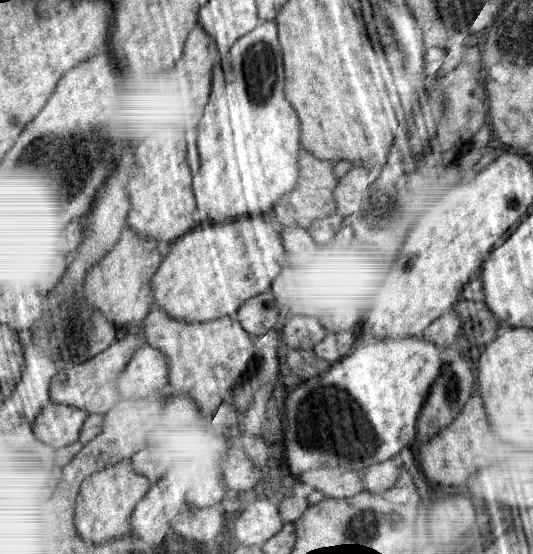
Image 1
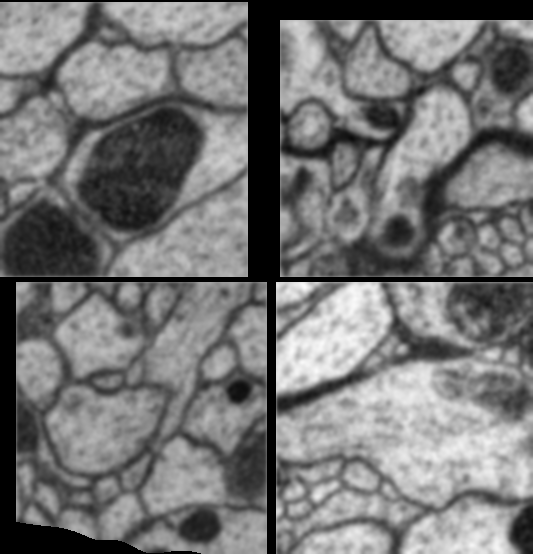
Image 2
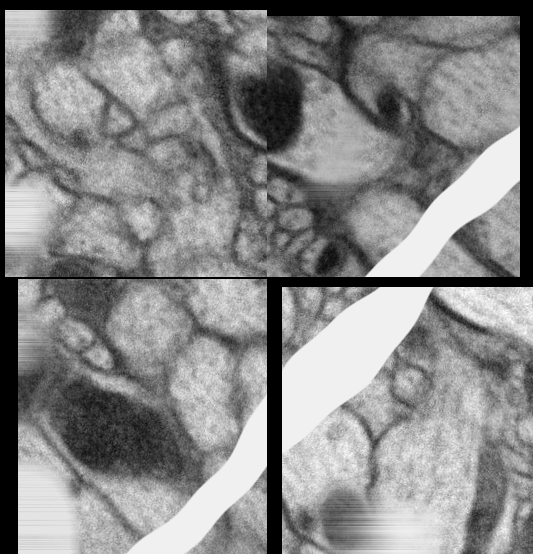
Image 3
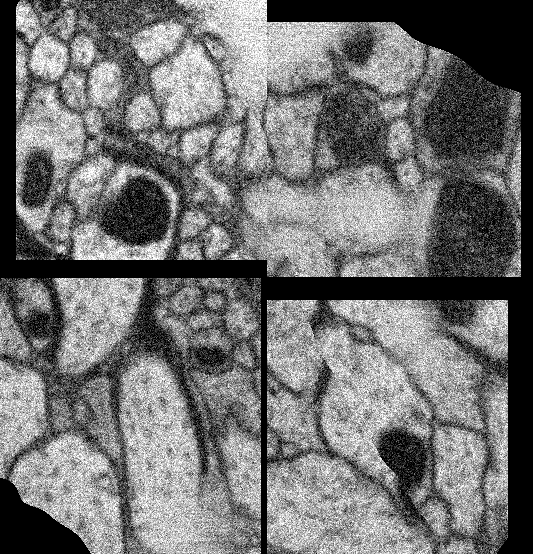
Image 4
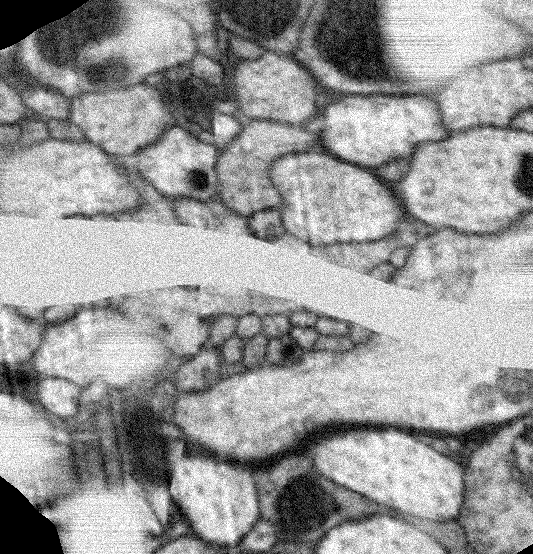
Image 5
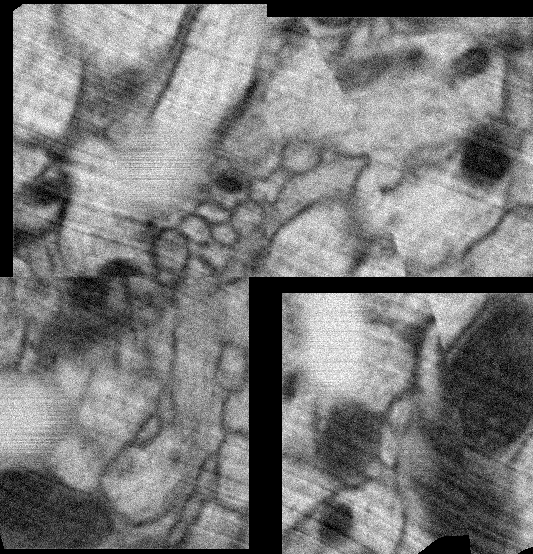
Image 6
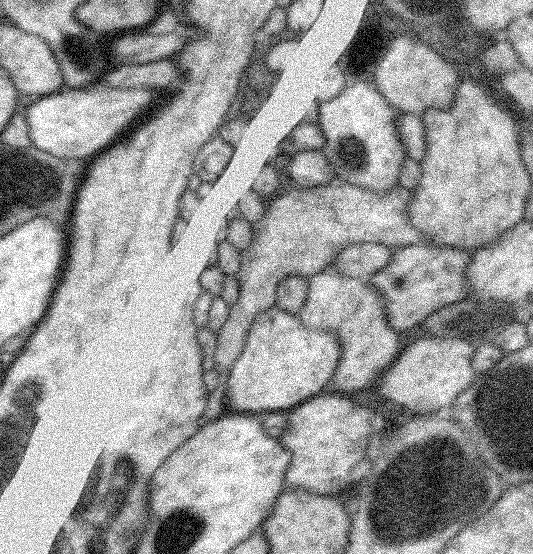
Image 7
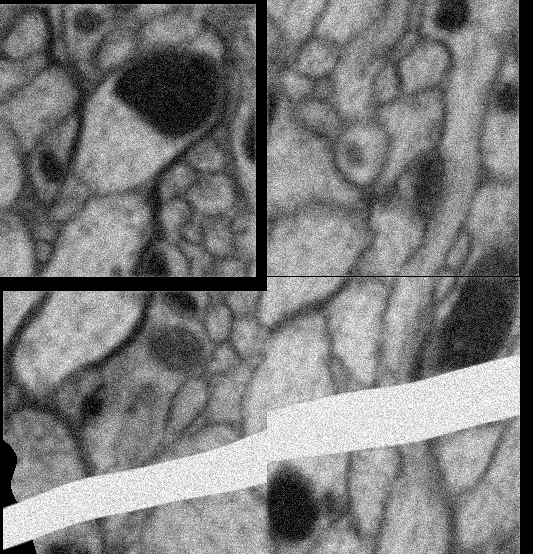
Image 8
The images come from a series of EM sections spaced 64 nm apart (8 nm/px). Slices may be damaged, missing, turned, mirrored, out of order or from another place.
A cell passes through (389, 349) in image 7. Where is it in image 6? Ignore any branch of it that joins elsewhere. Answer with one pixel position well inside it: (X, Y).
(239, 313)

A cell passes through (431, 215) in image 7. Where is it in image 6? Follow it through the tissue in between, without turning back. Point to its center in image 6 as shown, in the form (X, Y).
(147, 481)

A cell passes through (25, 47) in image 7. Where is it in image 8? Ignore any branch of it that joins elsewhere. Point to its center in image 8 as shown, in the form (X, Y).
(59, 92)

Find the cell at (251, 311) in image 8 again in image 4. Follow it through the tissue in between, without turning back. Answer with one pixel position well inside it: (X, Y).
(241, 321)

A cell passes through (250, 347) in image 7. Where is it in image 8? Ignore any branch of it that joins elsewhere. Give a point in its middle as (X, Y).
(306, 265)

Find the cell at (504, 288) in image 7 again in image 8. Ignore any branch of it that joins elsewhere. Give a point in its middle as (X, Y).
(424, 65)

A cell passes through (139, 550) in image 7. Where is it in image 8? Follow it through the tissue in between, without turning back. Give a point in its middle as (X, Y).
(282, 398)

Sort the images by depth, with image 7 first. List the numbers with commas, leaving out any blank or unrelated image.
7, 5, 2, 6, 4, 3, 1, 8

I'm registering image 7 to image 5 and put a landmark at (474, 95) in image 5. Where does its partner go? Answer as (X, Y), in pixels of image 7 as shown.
(320, 522)

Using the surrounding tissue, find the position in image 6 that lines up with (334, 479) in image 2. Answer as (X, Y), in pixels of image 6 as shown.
(275, 175)

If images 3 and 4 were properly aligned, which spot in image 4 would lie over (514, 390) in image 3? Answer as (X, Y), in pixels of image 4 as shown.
(236, 531)

